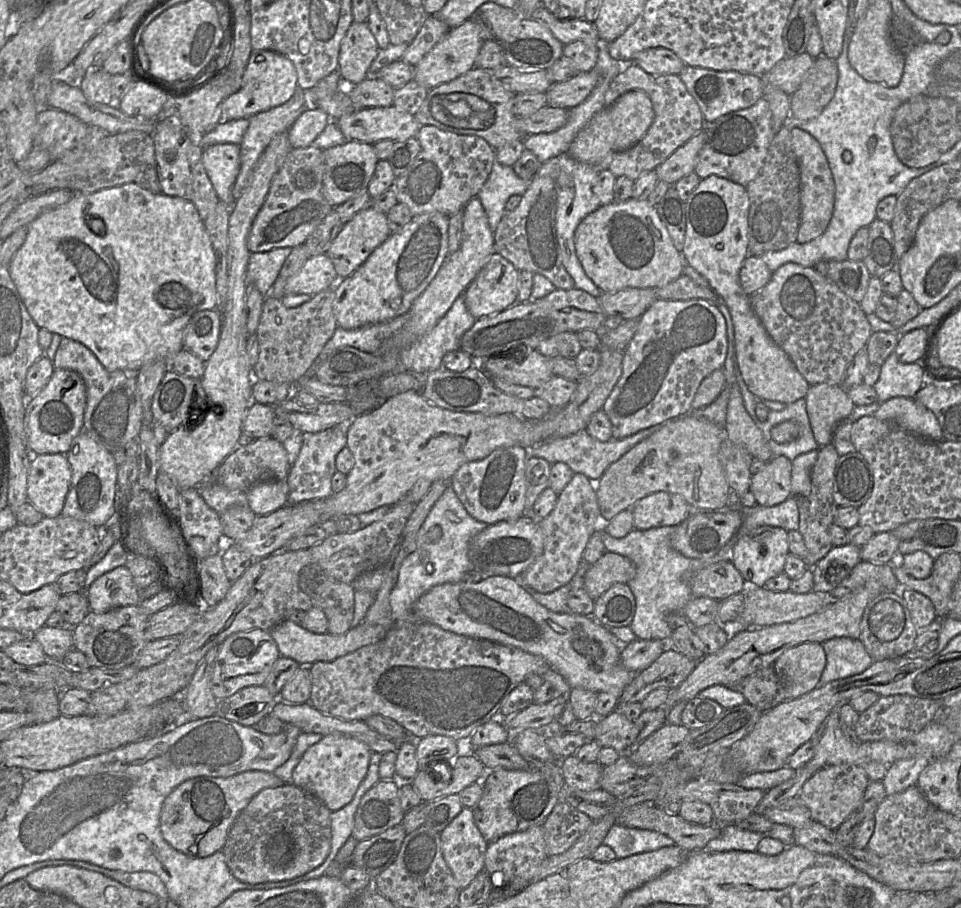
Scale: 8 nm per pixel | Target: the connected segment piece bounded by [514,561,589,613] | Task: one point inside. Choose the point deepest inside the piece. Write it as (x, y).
(556, 601)

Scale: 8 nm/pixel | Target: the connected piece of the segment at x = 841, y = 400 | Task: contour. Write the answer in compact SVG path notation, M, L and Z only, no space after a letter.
M812 385L805 401L815 441L821 447L832 441L836 427L852 415L855 407L847 390L840 385Z

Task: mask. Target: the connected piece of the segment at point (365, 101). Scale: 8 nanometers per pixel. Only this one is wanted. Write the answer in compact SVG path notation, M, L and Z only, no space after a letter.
M375 76L366 77L348 88L348 96L356 109L393 105L394 88Z

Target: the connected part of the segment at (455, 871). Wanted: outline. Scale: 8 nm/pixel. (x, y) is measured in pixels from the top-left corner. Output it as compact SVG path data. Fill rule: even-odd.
M464 807L440 833L441 850L460 889L483 870L489 843L475 824L473 809Z

